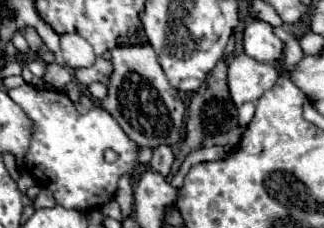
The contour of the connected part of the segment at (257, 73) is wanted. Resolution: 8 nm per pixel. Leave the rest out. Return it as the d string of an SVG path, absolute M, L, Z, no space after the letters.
M245 53L233 57L229 61L227 73L231 101L235 103L235 107L257 101L267 89L275 85L277 77L279 73L271 63L255 63L255 59L247 57Z

